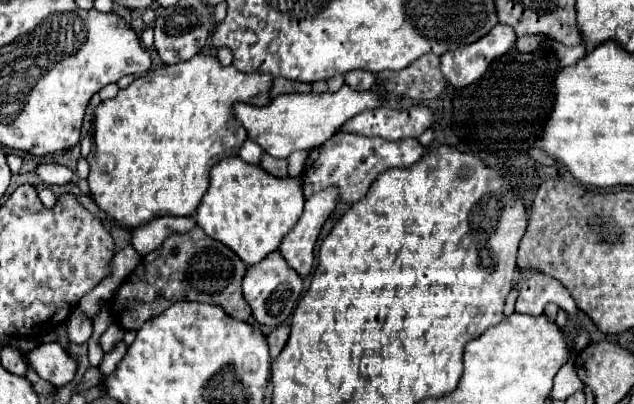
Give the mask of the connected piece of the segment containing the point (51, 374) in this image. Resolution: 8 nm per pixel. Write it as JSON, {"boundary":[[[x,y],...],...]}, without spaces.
{"boundary":[[[44,343],[28,353],[30,367],[54,387],[68,385],[78,369],[78,361],[60,343]]]}

